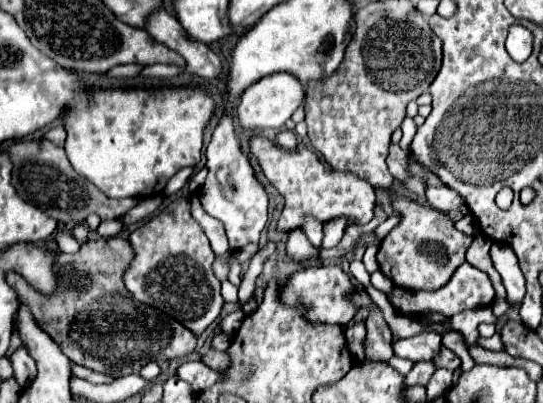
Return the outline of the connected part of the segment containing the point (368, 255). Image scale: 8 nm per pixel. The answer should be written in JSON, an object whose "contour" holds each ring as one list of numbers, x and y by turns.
{"contour":[[368,246,365,250,365,267,369,274,374,273,379,269,379,264,376,259,378,246]]}

